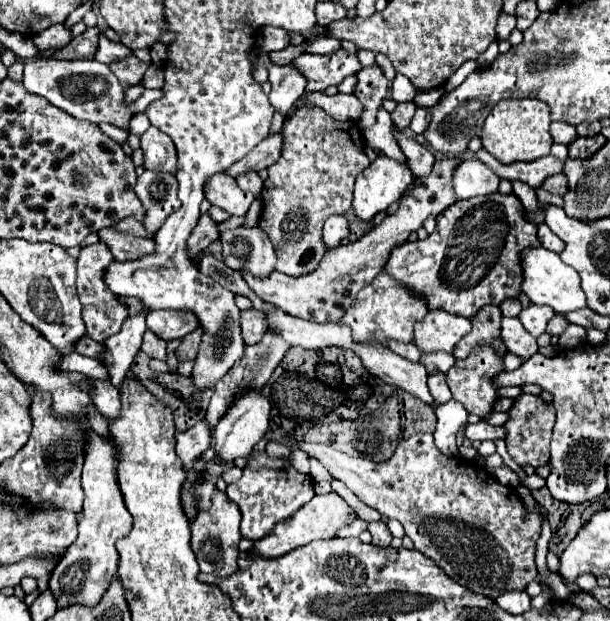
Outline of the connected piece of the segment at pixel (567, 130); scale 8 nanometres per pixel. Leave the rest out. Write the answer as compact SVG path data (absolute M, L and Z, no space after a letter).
M551 123L551 135L555 143L563 143L563 145L569 145L573 139L577 139L575 127L567 123Z

